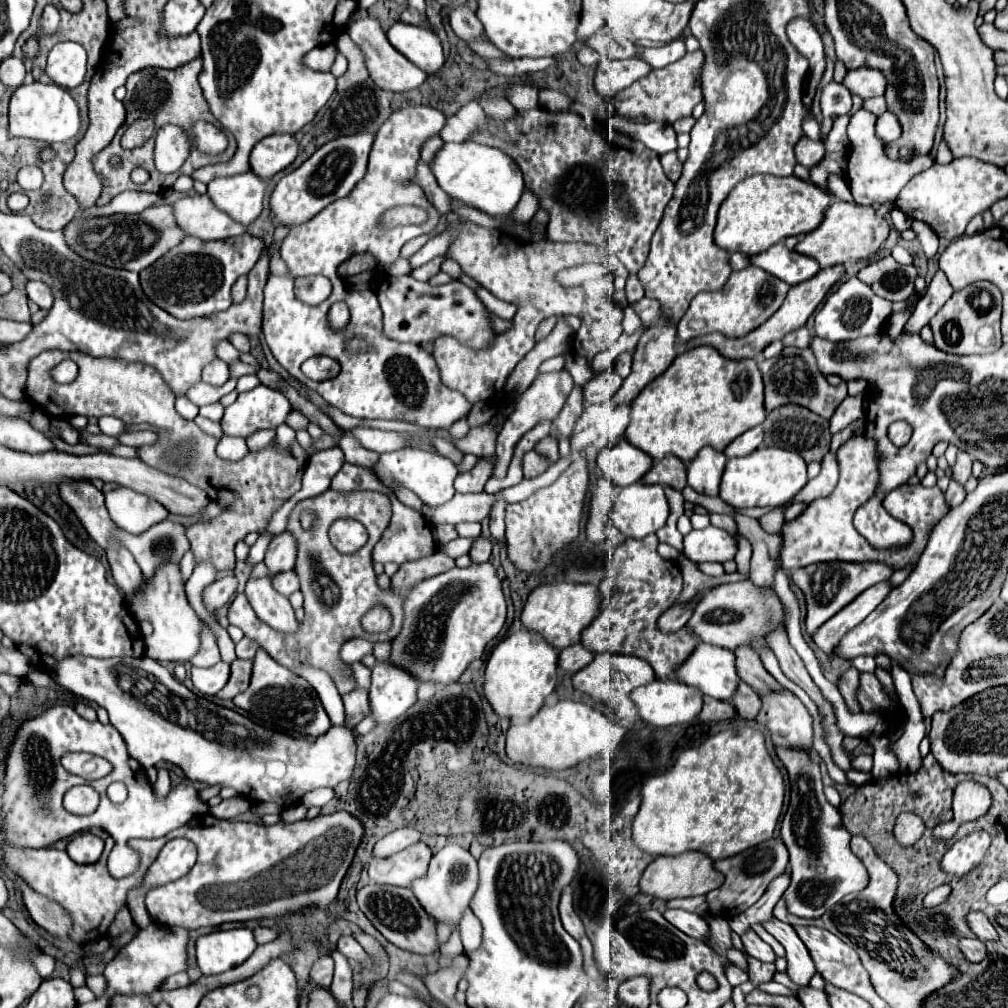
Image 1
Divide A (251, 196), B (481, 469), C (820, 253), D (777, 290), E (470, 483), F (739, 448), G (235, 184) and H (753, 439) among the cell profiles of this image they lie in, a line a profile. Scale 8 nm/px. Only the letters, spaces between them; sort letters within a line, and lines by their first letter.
A G
B E
C
D
F H

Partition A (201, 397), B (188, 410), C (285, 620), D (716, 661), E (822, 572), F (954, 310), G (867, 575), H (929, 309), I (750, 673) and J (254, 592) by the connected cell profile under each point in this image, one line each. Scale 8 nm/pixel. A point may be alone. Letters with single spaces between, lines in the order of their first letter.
A
B
C J
D
E G
F
H
I

